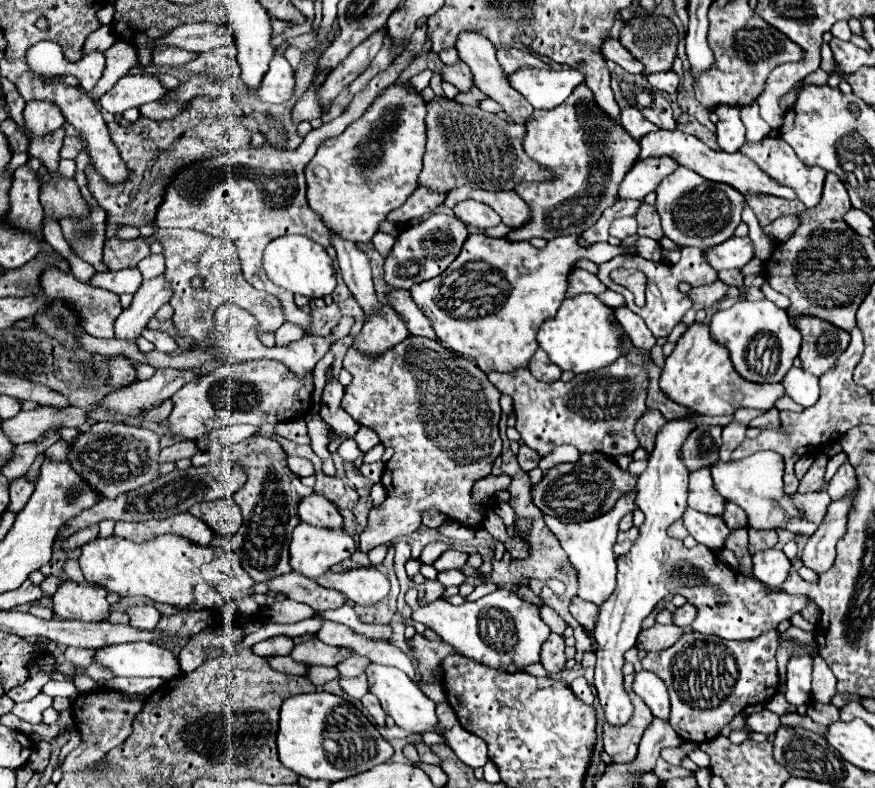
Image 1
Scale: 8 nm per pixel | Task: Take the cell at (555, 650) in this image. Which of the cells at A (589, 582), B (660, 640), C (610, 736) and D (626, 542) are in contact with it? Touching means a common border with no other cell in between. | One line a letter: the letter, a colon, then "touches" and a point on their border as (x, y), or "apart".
A: apart
B: apart
C: apart
D: apart

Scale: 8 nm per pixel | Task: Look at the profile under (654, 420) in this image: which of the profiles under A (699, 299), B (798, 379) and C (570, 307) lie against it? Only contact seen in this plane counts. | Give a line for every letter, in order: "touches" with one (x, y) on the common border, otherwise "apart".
A: apart
B: apart
C: apart

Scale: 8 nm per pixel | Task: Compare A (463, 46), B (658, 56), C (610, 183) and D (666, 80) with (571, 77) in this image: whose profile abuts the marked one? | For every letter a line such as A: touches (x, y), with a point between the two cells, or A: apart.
A: touches (520, 93)
B: apart
C: touches (562, 101)
D: apart

